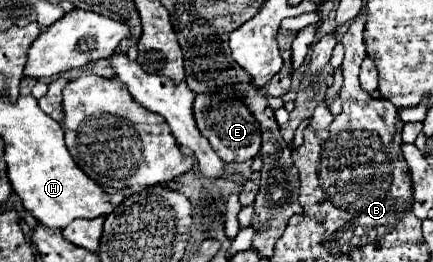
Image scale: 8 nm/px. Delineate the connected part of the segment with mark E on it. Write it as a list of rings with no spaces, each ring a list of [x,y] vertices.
[[[199,94],[193,102],[193,116],[199,132],[209,140],[223,162],[247,162],[261,150],[261,130],[253,112],[243,104],[233,106],[233,102],[237,100],[221,94]]]

